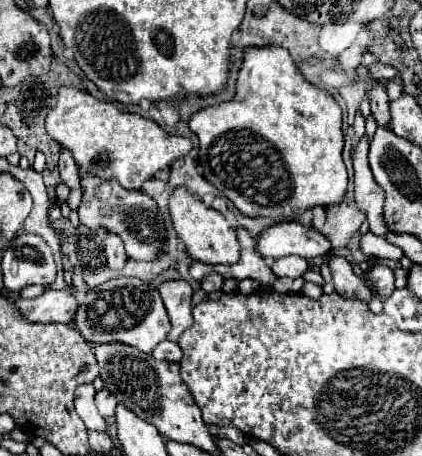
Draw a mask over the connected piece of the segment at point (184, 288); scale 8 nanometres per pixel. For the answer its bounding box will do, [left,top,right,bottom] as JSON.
[158,278,194,340]

